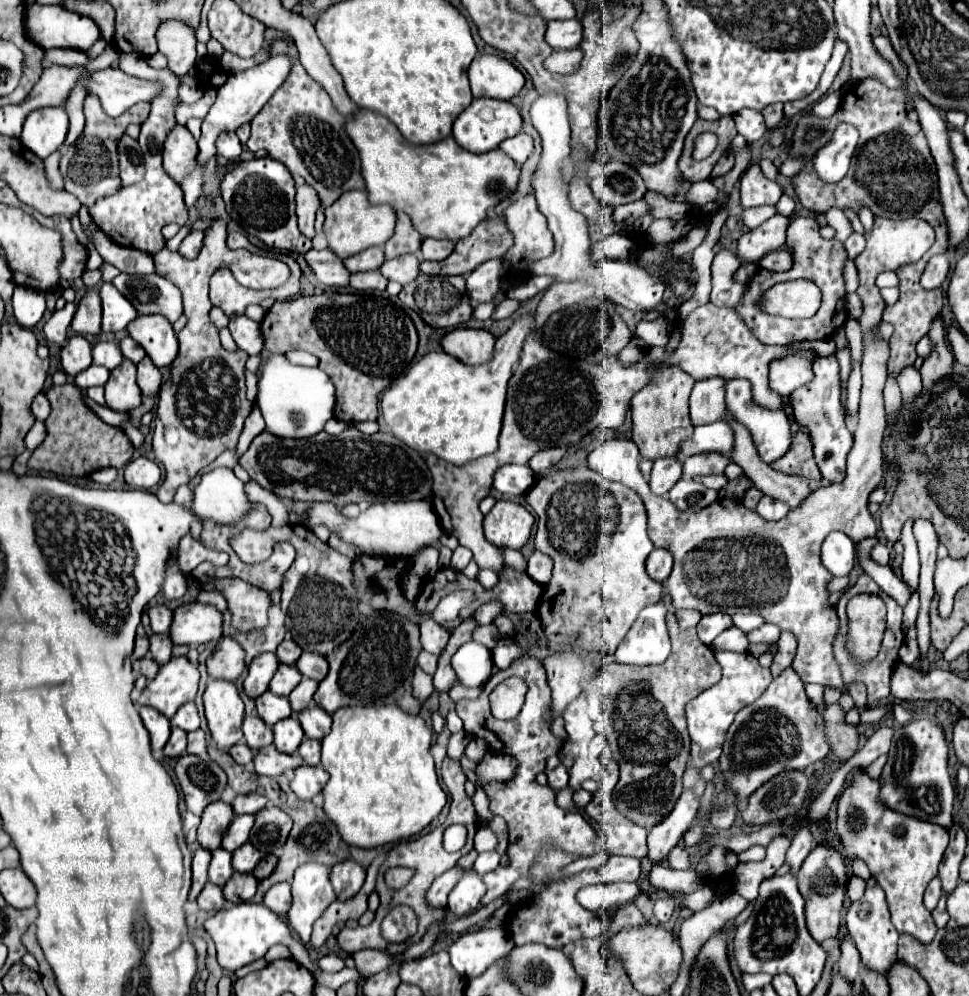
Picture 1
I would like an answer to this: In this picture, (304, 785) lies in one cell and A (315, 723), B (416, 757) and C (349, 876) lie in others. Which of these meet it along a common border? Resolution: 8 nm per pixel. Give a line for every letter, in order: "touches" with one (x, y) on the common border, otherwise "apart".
A: apart
B: touches (328, 774)
C: apart

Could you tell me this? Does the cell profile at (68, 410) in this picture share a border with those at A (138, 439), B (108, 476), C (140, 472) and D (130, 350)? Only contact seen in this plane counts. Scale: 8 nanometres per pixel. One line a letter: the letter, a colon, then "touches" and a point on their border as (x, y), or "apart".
A: touches (128, 438)
B: touches (105, 467)
C: touches (128, 461)
D: apart

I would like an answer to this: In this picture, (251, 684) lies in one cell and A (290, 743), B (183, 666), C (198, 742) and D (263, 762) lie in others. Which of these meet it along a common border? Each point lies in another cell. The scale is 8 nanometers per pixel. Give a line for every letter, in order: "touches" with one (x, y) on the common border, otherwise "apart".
A: apart
B: apart
C: apart
D: apart

